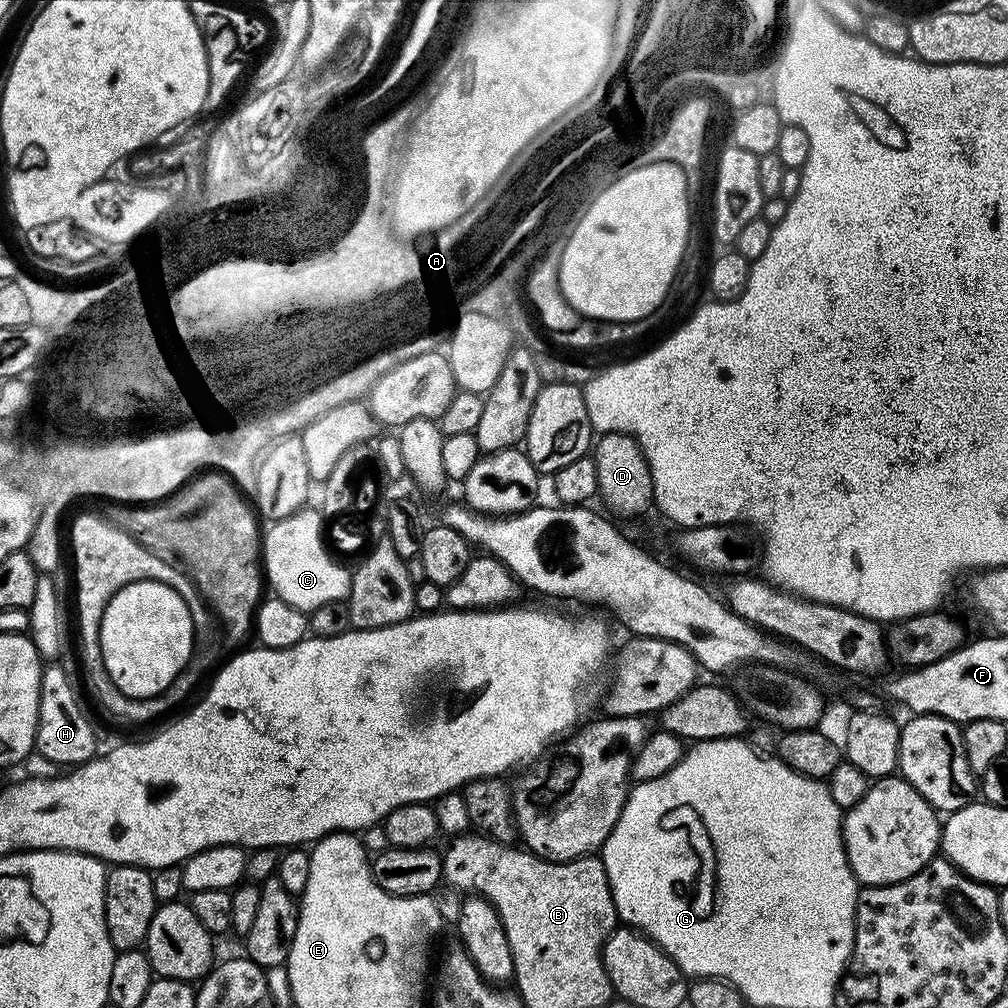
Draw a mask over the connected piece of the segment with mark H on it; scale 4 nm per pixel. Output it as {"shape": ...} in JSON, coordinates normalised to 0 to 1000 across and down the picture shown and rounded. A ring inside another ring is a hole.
{"shape":[[[58,659],[47,660],[40,672],[39,720],[35,743],[63,760],[78,760],[94,751],[97,744],[95,730],[88,714],[79,706],[68,673],[62,662],[54,660]]]}

